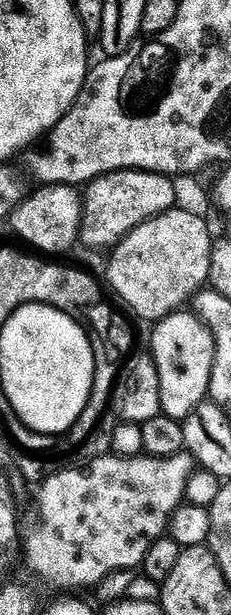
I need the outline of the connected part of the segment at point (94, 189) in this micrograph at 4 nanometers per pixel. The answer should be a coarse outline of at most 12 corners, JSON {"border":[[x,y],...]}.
{"border":[[112,171],[83,191],[80,246],[112,249],[176,201],[170,176]]}

